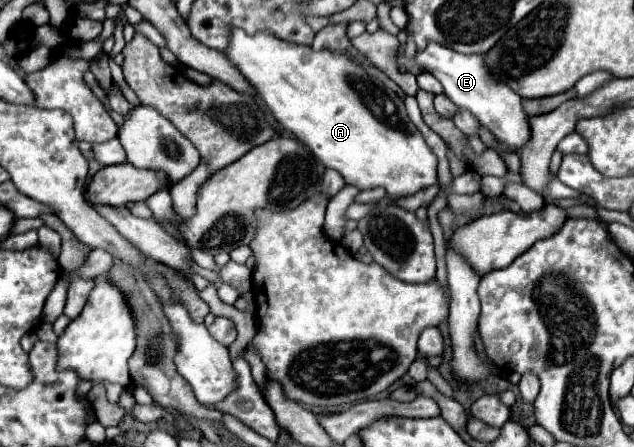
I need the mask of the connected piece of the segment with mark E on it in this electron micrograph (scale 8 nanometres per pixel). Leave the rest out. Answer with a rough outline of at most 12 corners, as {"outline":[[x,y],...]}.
{"outline":[[432,42],[416,54],[458,108],[514,152],[530,132],[522,98],[482,54]]}

